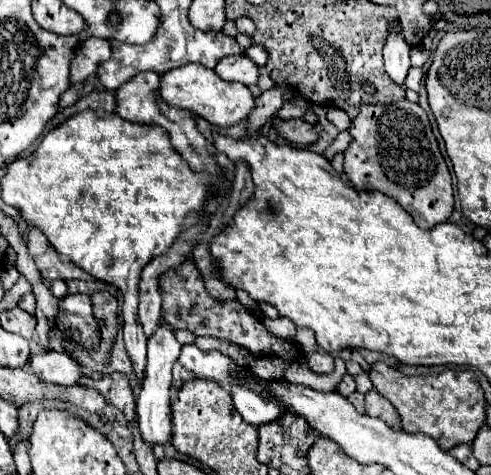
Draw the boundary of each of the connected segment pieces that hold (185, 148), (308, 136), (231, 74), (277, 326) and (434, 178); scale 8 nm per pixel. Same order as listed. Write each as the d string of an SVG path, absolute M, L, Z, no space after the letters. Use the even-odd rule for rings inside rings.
M137 72L131 80L127 80L127 84L119 86L115 90L115 100L117 100L117 106L115 106L115 112L125 118L125 120L131 120L131 122L141 122L141 124L159 124L163 126L169 136L171 136L171 142L173 146L183 154L183 158L191 164L191 168L195 170L207 170L207 172L219 172L219 164L217 160L207 152L207 142L205 138L197 132L195 128L195 122L193 122L193 116L191 112L183 112L183 110L177 110L177 108L171 108L169 104L165 104L161 98L159 98L159 74L155 72Z
M273 118L273 126L277 128L277 132L291 144L295 146L309 146L317 140L317 132L313 128L313 124L295 118L295 120L281 120L281 118Z
M225 56L213 70L227 82L241 82L245 86L257 82L257 66L249 56Z
M279 316L279 318L275 318L275 320L263 318L263 324L267 326L267 330L269 330L271 334L275 334L275 336L279 336L279 338L285 338L285 340L293 340L293 338L295 338L297 328L295 328L295 324L293 324L289 318L283 318L283 316Z
M409 100L395 104L363 106L351 128L351 144L345 150L345 174L357 190L377 190L397 200L419 228L447 222L453 212L453 186L437 138L431 132L427 112Z

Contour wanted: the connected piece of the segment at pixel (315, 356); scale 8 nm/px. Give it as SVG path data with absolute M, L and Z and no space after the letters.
M313 352L307 356L307 364L317 374L331 374L333 372L333 358L327 352Z

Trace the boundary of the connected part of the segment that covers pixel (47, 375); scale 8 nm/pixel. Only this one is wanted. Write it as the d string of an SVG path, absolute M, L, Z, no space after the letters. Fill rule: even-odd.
M55 350L31 354L29 364L31 364L35 376L39 376L45 382L61 384L61 386L77 384L79 376L83 374L83 368L77 360L71 360L69 354L55 352Z

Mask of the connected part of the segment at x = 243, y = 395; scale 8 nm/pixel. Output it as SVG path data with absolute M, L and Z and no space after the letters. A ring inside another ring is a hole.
M237 384L231 386L231 398L243 420L253 426L277 420L281 416L281 408L277 404L273 404L271 400L263 398L261 394L257 394L247 386L245 388Z

